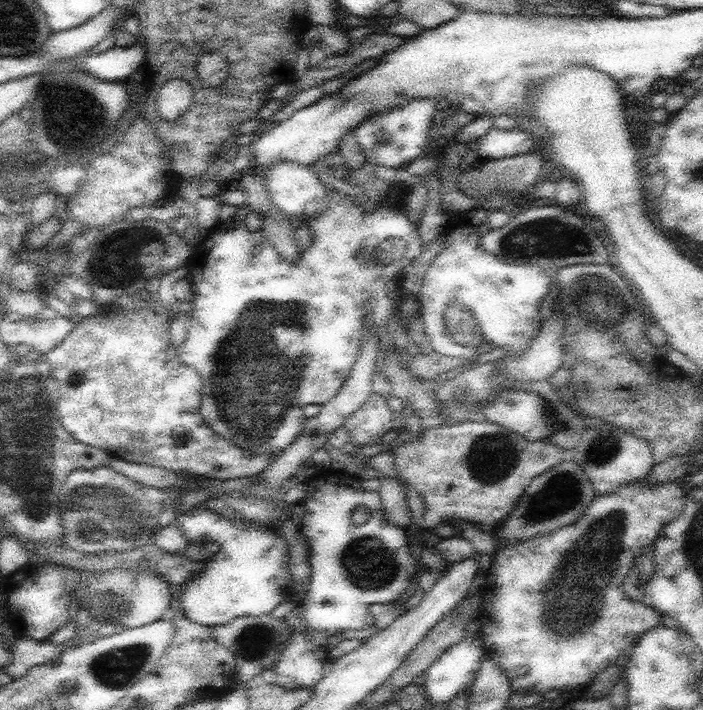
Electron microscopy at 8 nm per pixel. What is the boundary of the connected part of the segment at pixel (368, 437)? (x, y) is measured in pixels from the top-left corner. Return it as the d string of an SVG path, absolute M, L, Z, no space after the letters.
M372 393L368 400L344 422L350 441L355 446L378 444L382 442L386 432L397 426L394 422L397 415L388 405L389 398L390 396L386 398Z

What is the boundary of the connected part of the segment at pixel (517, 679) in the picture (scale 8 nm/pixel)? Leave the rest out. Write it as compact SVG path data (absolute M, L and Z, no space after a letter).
M649 476L646 480L643 478L640 481L625 484L617 488L610 494L597 494L594 497L594 502L580 515L576 522L572 522L568 526L564 526L558 530L548 532L548 534L530 538L524 543L518 542L514 545L500 545L496 548L492 566L487 575L482 578L480 584L483 590L483 605L480 606L480 616L477 620L480 622L479 633L483 642L484 650L489 654L499 665L510 683L512 683L512 693L514 692L536 692L546 694L552 690L560 690L562 693L572 692L576 686L584 688L587 684L599 674L602 673L607 666L621 662L638 644L641 636L652 628L660 626L663 615L659 611L655 611L650 606L644 605L639 601L634 601L629 598L623 589L623 583L626 576L632 571L632 567L638 565L640 567L642 587L645 587L654 576L656 563L654 563L654 542L659 538L660 531L678 516L682 514L686 502L686 488L682 481L670 481L656 484L651 482Z

